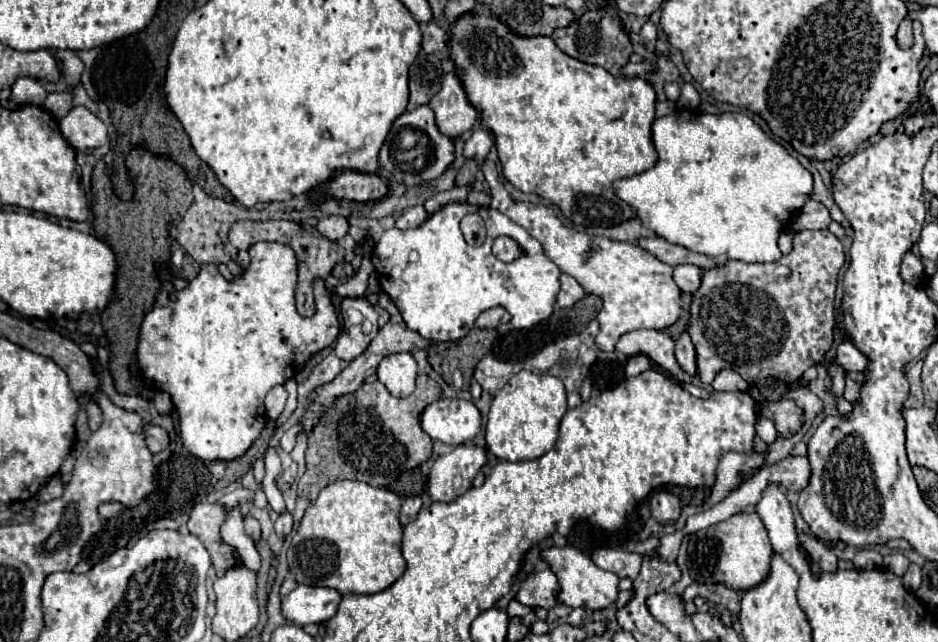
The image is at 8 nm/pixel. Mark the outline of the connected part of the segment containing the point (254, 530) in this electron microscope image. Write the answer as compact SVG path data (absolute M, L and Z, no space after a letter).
M244 518L244 532L246 532L254 542L258 542L258 540L262 538L260 524L258 524L258 520L254 520L254 518Z

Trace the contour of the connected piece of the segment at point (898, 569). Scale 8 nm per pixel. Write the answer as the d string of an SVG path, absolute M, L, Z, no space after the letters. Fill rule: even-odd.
M893 552L883 558L883 566L888 570L892 570L896 576L904 576L906 568L910 566L910 562L902 553Z

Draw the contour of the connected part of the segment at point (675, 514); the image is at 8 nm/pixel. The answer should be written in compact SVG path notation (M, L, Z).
M656 492L650 496L652 516L660 524L672 524L680 518L680 500L672 492Z

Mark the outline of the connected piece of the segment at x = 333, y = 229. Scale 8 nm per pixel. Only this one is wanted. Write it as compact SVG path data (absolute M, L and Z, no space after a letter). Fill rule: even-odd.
M326 216L318 222L316 226L320 230L320 234L324 234L326 238L332 240L340 240L342 236L348 234L348 220L344 216Z

